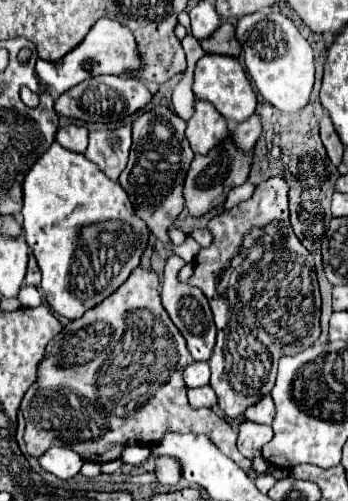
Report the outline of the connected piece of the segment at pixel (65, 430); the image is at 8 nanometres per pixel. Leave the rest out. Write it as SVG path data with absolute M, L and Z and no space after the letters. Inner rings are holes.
M135 268L131 276L83 318L69 322L45 348L45 358L37 368L37 380L23 396L21 412L25 416L25 444L27 452L39 458L51 446L69 446L83 460L109 462L119 458L125 444L153 444L167 430L205 434L213 444L239 464L255 480L255 472L249 470L251 460L241 456L235 442L237 432L233 426L219 418L213 410L193 410L187 402L187 386L183 382L183 368L193 362L185 338L169 320L159 298L159 280L153 270Z

